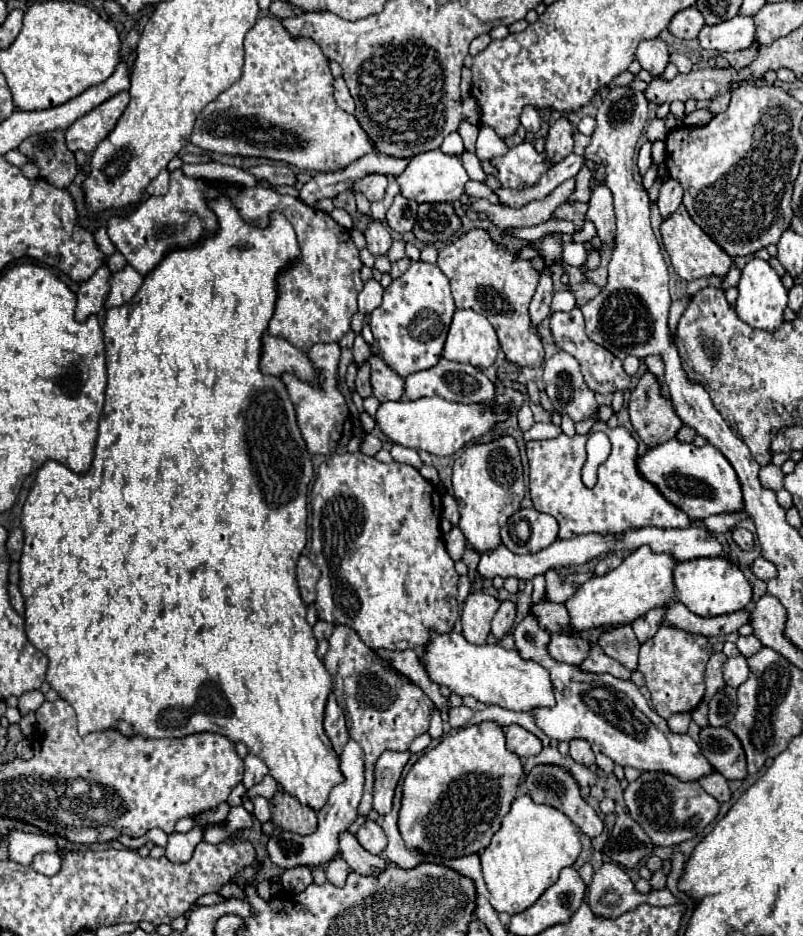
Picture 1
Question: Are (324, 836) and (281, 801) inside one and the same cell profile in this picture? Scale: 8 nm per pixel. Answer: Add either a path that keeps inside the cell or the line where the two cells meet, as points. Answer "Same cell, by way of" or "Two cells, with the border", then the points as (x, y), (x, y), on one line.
Two cells, with the border (281, 830), (292, 831), (293, 833), (299, 833), (299, 835), (310, 835), (311, 833), (314, 833), (317, 830), (318, 825), (318, 817), (316, 812)

